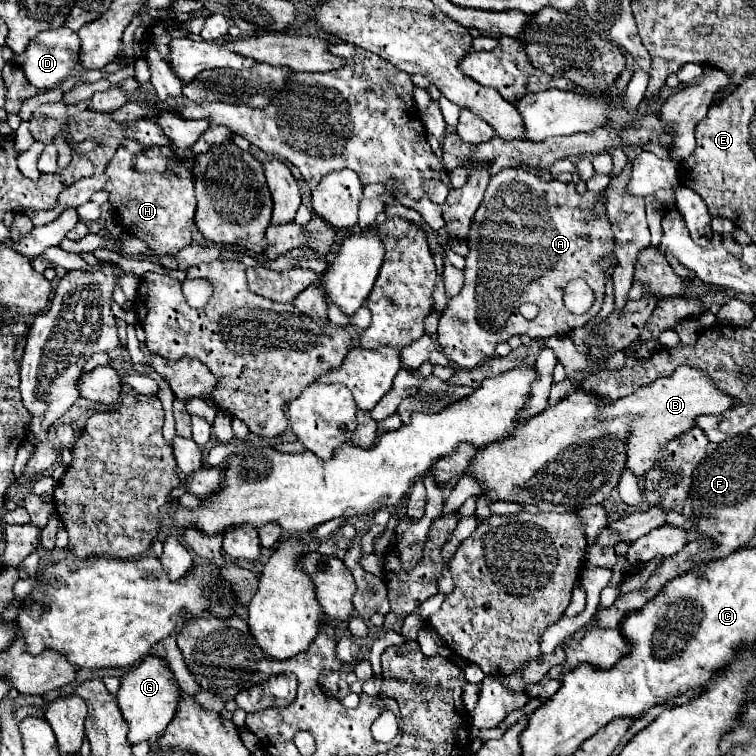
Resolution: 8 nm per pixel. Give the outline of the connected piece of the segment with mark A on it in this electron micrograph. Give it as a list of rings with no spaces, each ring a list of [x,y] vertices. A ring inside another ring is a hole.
[[[506,168],[490,178],[484,200],[474,214],[468,236],[468,256],[464,268],[464,286],[458,296],[448,302],[448,308],[440,316],[438,346],[460,368],[476,368],[484,358],[494,356],[498,342],[506,342],[510,336],[528,334],[530,338],[550,338],[558,334],[570,334],[574,328],[592,320],[604,302],[604,272],[600,270],[602,254],[614,250],[612,226],[606,216],[606,196],[584,192],[578,194],[572,182],[542,182],[534,174],[522,168]],[[572,280],[584,280],[596,294],[596,302],[590,312],[576,316],[570,314],[562,302],[564,288]],[[532,302],[540,308],[536,320],[528,322],[520,314],[520,304]]]

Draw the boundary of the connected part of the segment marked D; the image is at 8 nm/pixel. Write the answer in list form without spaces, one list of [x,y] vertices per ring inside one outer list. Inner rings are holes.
[[[62,26],[56,30],[46,30],[34,36],[30,44],[26,46],[26,52],[22,56],[16,56],[16,64],[22,68],[24,76],[34,84],[38,90],[50,90],[64,82],[64,78],[70,76],[72,68],[78,64],[78,52],[80,52],[80,38],[76,32],[70,32],[70,28]]]

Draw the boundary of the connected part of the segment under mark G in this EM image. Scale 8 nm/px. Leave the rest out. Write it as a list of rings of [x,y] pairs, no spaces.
[[[146,656],[138,666],[130,668],[122,676],[122,684],[116,698],[126,724],[128,724],[128,742],[138,744],[144,740],[154,740],[166,730],[176,712],[176,692],[178,684],[172,678],[172,670],[162,658]]]

